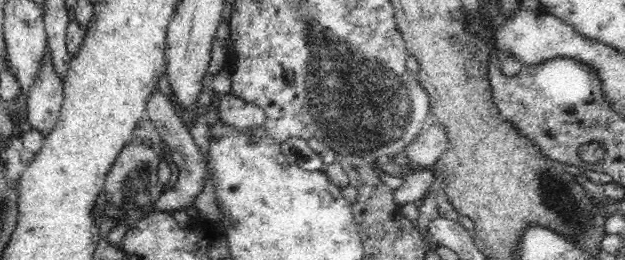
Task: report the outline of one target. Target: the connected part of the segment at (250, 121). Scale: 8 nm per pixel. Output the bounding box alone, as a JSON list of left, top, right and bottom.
[214,93,267,130]

